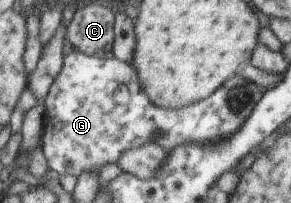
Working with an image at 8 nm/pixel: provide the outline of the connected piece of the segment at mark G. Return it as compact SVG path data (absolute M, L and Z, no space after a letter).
M73 48L72 52L67 55L64 69L48 97L47 105L50 116L42 148L48 159L49 167L58 171L59 174L82 177L84 173L90 171L100 177L99 171L104 165L108 163L119 165L122 155L126 151L144 147L149 143L159 143L164 150L171 152L186 143L192 143L192 145L194 143L216 143L220 139L232 137L252 117L264 94L261 85L240 77L238 73L218 89L212 97L194 105L178 107L178 109L158 107L146 93L136 66L130 65L126 61L120 61L116 57L105 59L82 53L82 51Z

